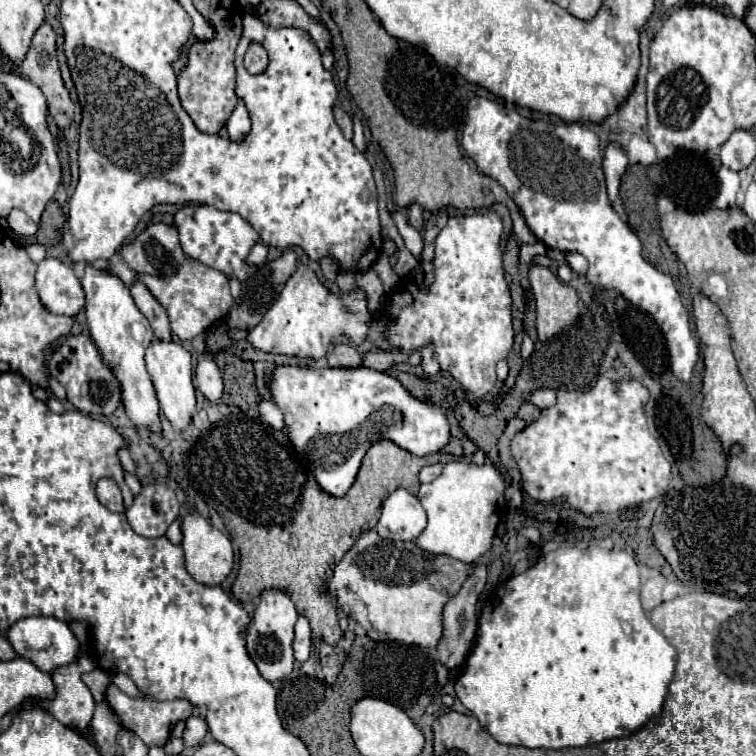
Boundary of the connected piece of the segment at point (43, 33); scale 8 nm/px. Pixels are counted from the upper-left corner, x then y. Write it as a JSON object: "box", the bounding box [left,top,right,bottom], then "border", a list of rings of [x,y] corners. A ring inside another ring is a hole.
{"box":[20,23,74,129],"border":[[[44,23],[36,33],[34,33],[34,39],[30,43],[30,49],[26,53],[26,59],[22,61],[20,65],[20,73],[24,77],[28,77],[30,81],[34,81],[34,85],[38,85],[48,101],[48,107],[50,107],[50,113],[56,121],[56,125],[60,129],[66,129],[70,123],[72,123],[72,117],[74,117],[74,105],[70,101],[70,95],[64,87],[64,81],[60,77],[60,69],[58,69],[58,59],[56,59],[56,33],[54,29]]]}

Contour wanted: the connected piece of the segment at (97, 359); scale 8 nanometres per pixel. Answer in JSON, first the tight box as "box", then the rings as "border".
{"box":[50,335,122,419],"border":[[[70,335],[60,349],[52,353],[50,375],[66,389],[68,401],[84,415],[96,415],[96,419],[110,417],[122,405],[122,387],[108,365],[104,365],[98,347],[88,335]]]}

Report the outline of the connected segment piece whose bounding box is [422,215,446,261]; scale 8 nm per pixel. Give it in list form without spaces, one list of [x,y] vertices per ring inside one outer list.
[[[432,215],[424,227],[424,251],[422,251],[422,259],[424,261],[432,261],[434,257],[434,239],[436,235],[444,229],[446,225],[446,217],[442,215]]]

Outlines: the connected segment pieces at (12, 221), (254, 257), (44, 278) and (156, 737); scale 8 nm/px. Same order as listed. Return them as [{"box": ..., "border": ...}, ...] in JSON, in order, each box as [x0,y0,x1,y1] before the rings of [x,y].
[{"box":[8,209,38,235],"border":[[[12,209],[12,213],[8,215],[8,225],[18,235],[34,235],[38,231],[38,223],[30,221],[30,217],[24,211],[20,211],[20,209]]]},{"box":[248,243,268,265],"border":[[[256,243],[254,249],[250,251],[250,257],[248,257],[248,263],[254,263],[254,265],[264,265],[268,261],[268,247],[264,243]]]},{"box":[36,257,84,313],"border":[[[56,257],[38,263],[36,289],[40,301],[52,313],[78,313],[84,307],[84,291],[74,271]]]},{"box":[106,683,192,747],"border":[[[114,683],[106,689],[106,701],[114,715],[118,717],[120,725],[132,733],[136,733],[148,747],[162,747],[170,737],[170,725],[176,725],[182,719],[188,719],[192,715],[192,705],[186,699],[172,699],[172,701],[158,701],[152,697],[128,697],[122,693]]]}]

